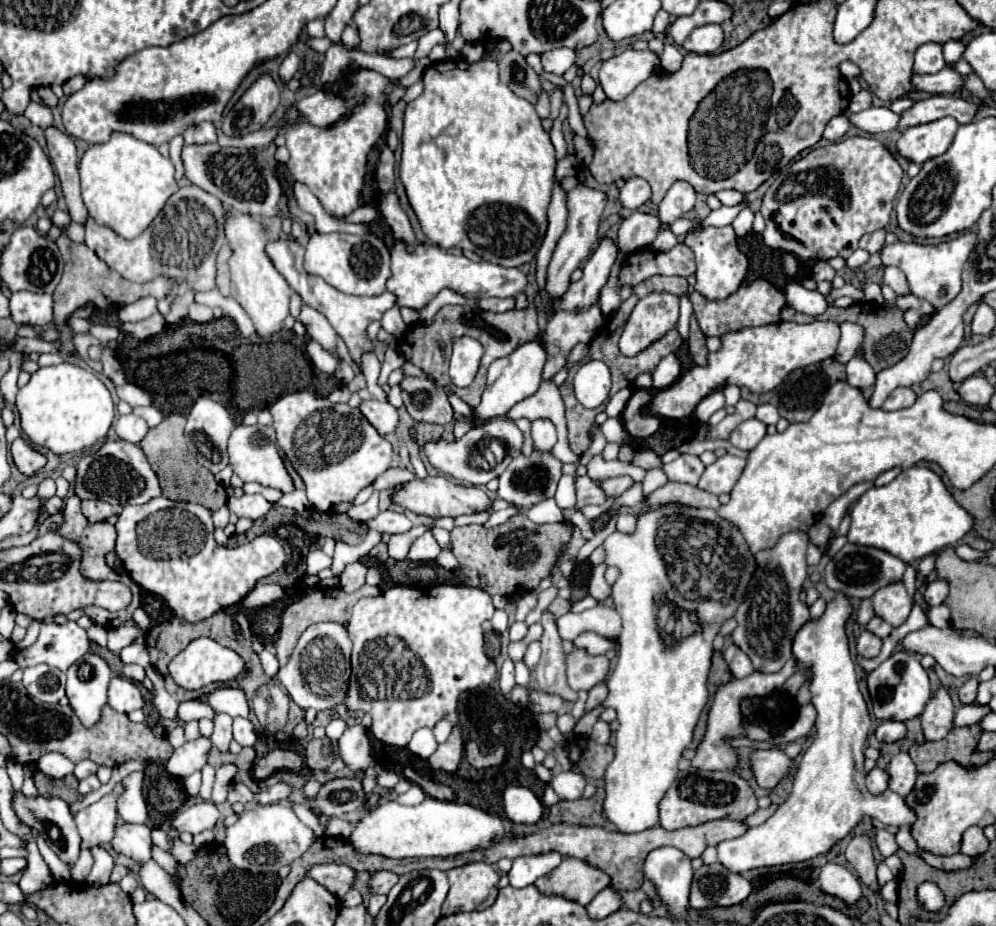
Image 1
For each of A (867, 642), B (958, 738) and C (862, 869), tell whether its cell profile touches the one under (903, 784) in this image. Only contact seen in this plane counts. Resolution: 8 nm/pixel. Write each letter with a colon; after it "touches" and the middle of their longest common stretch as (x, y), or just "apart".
A: apart
B: touches (912, 760)
C: apart

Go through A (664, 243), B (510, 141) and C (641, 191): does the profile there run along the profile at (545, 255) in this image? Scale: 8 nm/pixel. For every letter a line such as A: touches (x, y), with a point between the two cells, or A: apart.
A: apart
B: touches (547, 219)
C: apart

